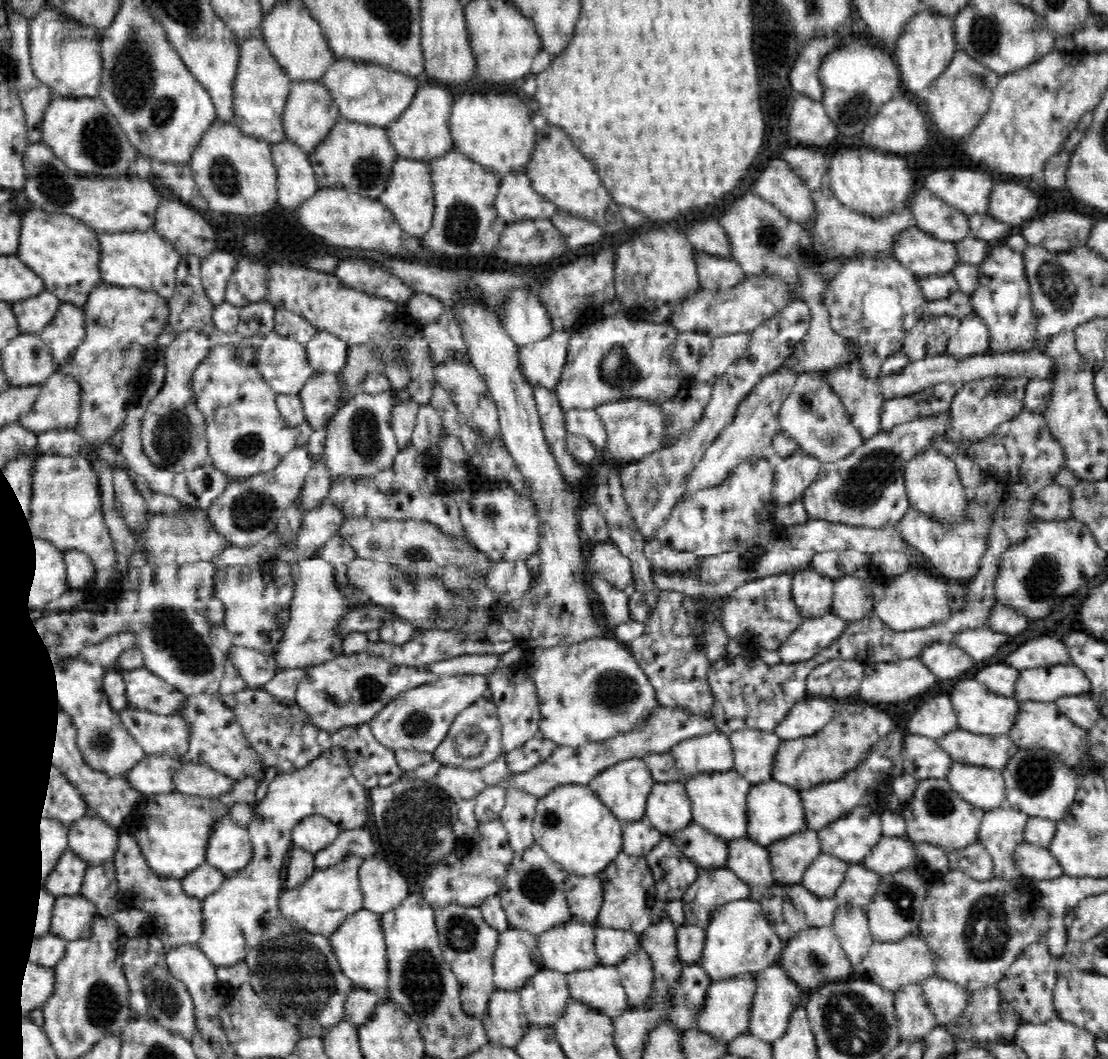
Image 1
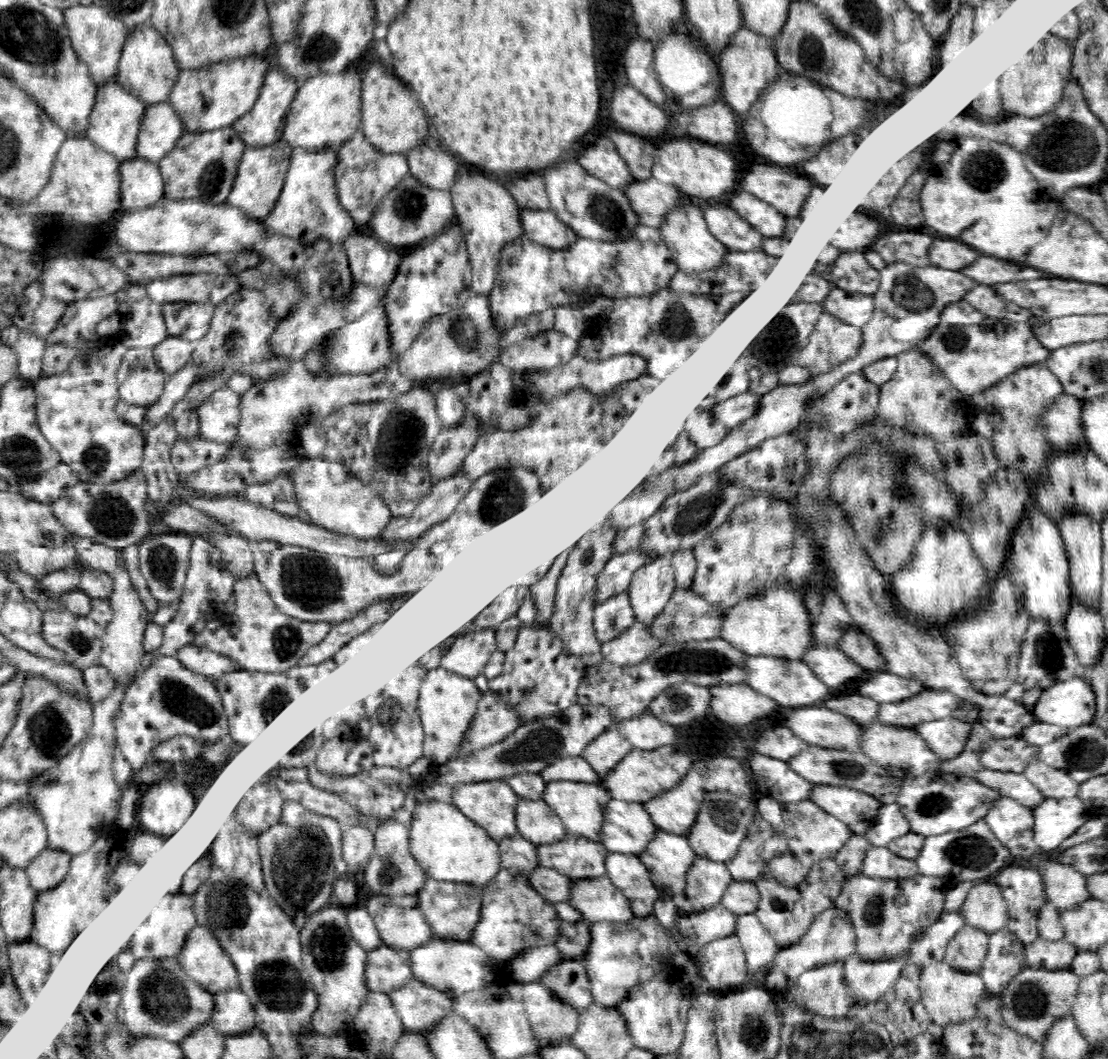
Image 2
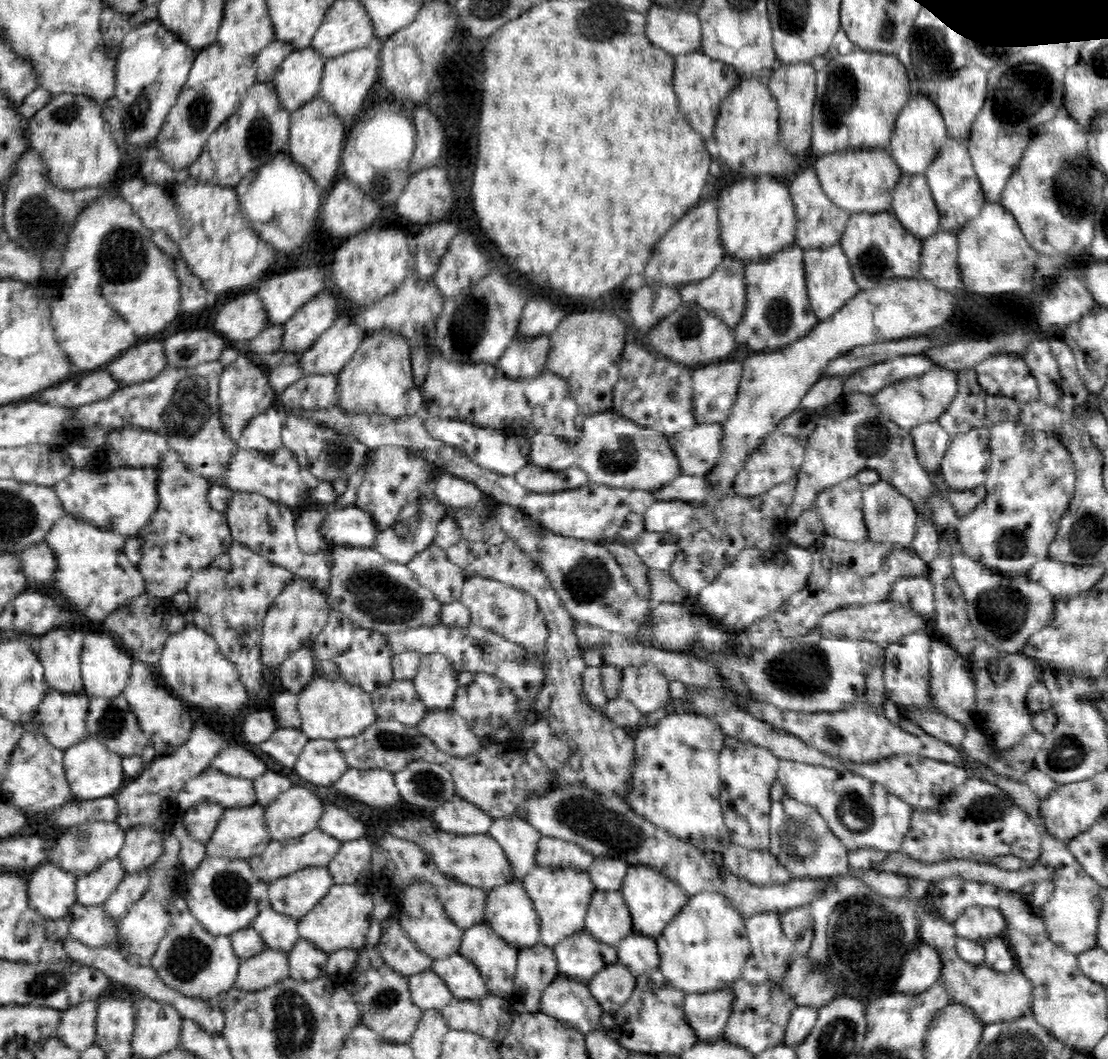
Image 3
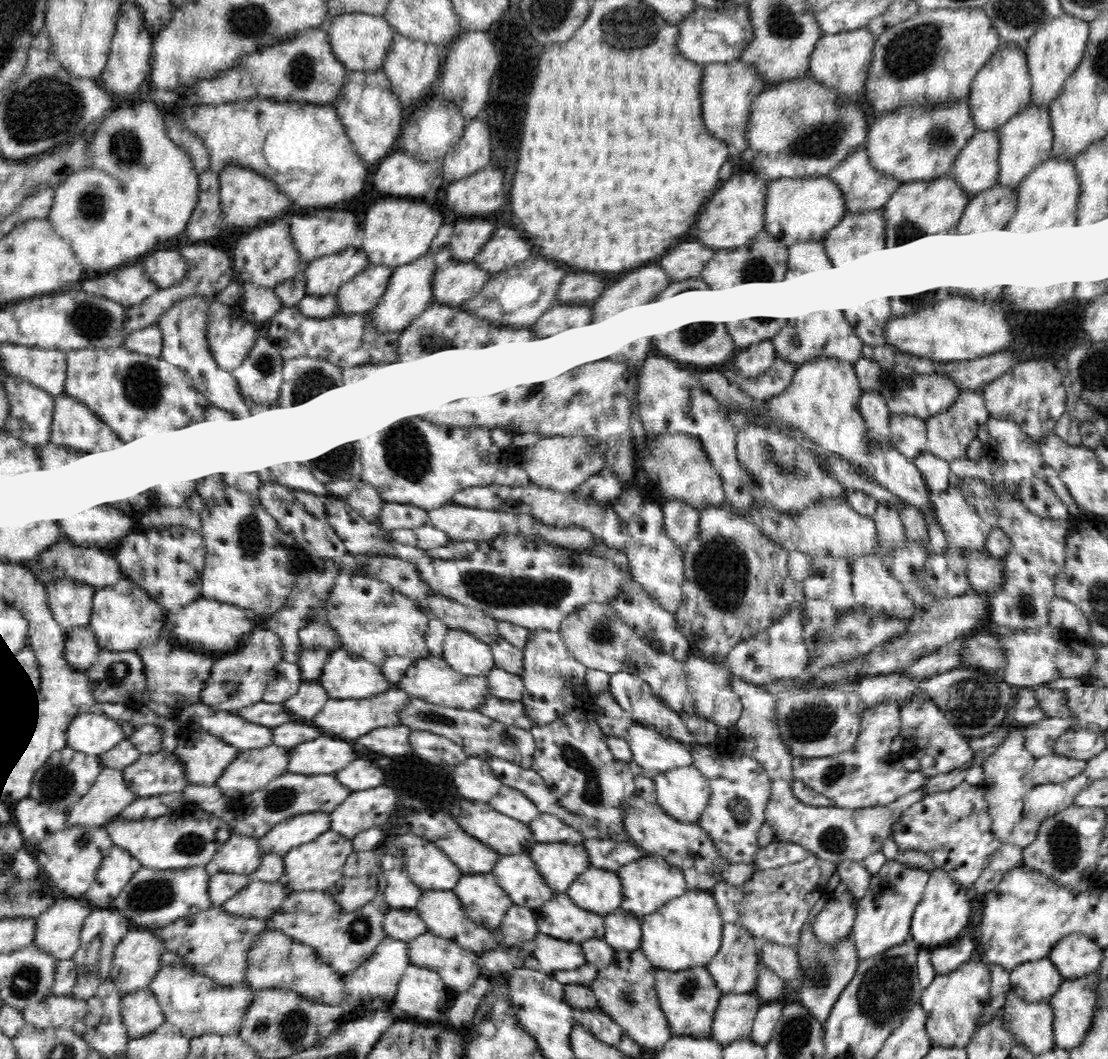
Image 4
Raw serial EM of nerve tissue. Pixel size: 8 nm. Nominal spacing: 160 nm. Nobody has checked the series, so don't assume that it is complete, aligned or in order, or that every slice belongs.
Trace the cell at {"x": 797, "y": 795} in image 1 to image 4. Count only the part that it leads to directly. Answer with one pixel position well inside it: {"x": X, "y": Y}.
{"x": 517, "y": 876}

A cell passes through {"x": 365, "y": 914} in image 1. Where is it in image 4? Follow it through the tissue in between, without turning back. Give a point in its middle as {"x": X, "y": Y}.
{"x": 906, "y": 1048}

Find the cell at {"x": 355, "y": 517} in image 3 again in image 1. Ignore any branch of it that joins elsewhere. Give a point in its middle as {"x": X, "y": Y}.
{"x": 929, "y": 404}

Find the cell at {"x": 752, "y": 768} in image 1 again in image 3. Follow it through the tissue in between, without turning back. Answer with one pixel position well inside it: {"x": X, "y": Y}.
{"x": 516, "y": 838}

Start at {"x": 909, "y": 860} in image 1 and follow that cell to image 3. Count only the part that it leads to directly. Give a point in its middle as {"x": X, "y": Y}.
{"x": 398, "y": 952}

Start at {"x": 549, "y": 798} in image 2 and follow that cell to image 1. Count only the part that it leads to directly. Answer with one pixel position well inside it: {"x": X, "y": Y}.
{"x": 719, "y": 799}

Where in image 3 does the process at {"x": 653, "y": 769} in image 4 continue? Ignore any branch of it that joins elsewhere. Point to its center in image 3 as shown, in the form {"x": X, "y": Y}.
{"x": 643, "y": 686}

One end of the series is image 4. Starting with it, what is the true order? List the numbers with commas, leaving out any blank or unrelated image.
4, 2, 3, 1

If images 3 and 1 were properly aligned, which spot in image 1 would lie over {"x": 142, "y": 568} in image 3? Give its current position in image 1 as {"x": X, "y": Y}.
{"x": 1102, "y": 461}

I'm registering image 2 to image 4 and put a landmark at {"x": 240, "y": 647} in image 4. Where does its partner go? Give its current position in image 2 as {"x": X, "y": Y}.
{"x": 901, "y": 605}

